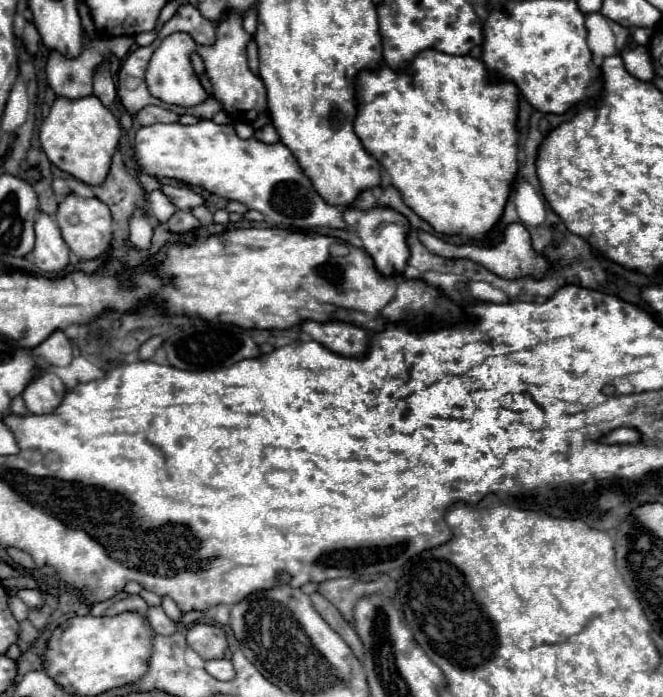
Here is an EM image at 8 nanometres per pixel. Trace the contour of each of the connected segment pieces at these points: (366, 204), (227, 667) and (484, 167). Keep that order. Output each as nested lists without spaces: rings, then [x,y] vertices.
[[[367,190],[367,192],[363,192],[357,200],[355,200],[355,208],[363,208],[363,210],[367,210],[367,208],[371,208],[371,206],[375,206],[375,202],[377,202],[377,198],[375,198],[375,192],[373,190]]]
[[[217,658],[217,660],[207,660],[205,662],[205,670],[217,678],[217,680],[233,680],[235,678],[235,668],[231,664],[231,660],[225,658]]]
[[[423,50],[403,72],[397,72],[389,66],[381,66],[377,70],[365,70],[357,76],[357,118],[355,118],[355,134],[363,142],[365,150],[389,172],[391,184],[399,190],[403,202],[425,222],[431,224],[431,228],[439,234],[459,234],[471,240],[487,240],[491,230],[497,226],[497,222],[503,216],[507,198],[511,194],[511,186],[517,176],[517,152],[519,152],[519,130],[517,130],[517,114],[519,114],[519,90],[513,82],[489,82],[489,74],[485,70],[485,64],[473,56],[449,56],[437,50]]]

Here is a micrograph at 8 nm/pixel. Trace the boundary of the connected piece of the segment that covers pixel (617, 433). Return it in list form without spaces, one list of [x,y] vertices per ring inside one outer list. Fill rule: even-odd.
[[[617,428],[611,434],[607,434],[605,438],[601,438],[601,442],[605,442],[605,444],[619,444],[619,442],[633,444],[637,440],[639,440],[639,432],[633,428]]]

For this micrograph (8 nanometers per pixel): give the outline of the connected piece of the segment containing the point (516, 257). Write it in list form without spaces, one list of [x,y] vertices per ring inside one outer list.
[[[511,224],[505,228],[505,234],[503,234],[503,242],[495,244],[495,246],[453,246],[453,244],[447,244],[443,240],[439,240],[437,236],[433,234],[427,234],[427,232],[421,232],[419,234],[421,242],[427,246],[427,250],[431,250],[433,254],[439,254],[439,256],[445,256],[445,258],[469,258],[469,260],[475,260],[477,264],[483,264],[487,270],[495,272],[497,276],[503,276],[503,278],[519,278],[519,276],[541,276],[545,270],[547,270],[547,262],[545,258],[541,258],[539,254],[535,254],[535,250],[531,248],[531,238],[529,238],[529,232],[523,224]]]

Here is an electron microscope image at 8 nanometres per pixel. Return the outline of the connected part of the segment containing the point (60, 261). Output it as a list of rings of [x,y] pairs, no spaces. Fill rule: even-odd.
[[[39,214],[35,222],[35,248],[33,262],[45,274],[57,274],[69,266],[69,248],[61,238],[55,220],[47,214]]]

